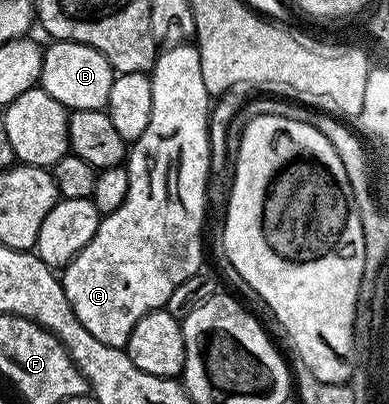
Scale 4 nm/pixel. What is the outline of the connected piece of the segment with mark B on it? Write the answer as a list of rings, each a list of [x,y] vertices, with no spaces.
[[[55,41],[44,50],[41,77],[38,86],[49,97],[61,101],[61,105],[71,111],[81,109],[104,110],[109,101],[109,89],[113,85],[116,72],[111,69],[111,62],[98,51],[84,43]]]

